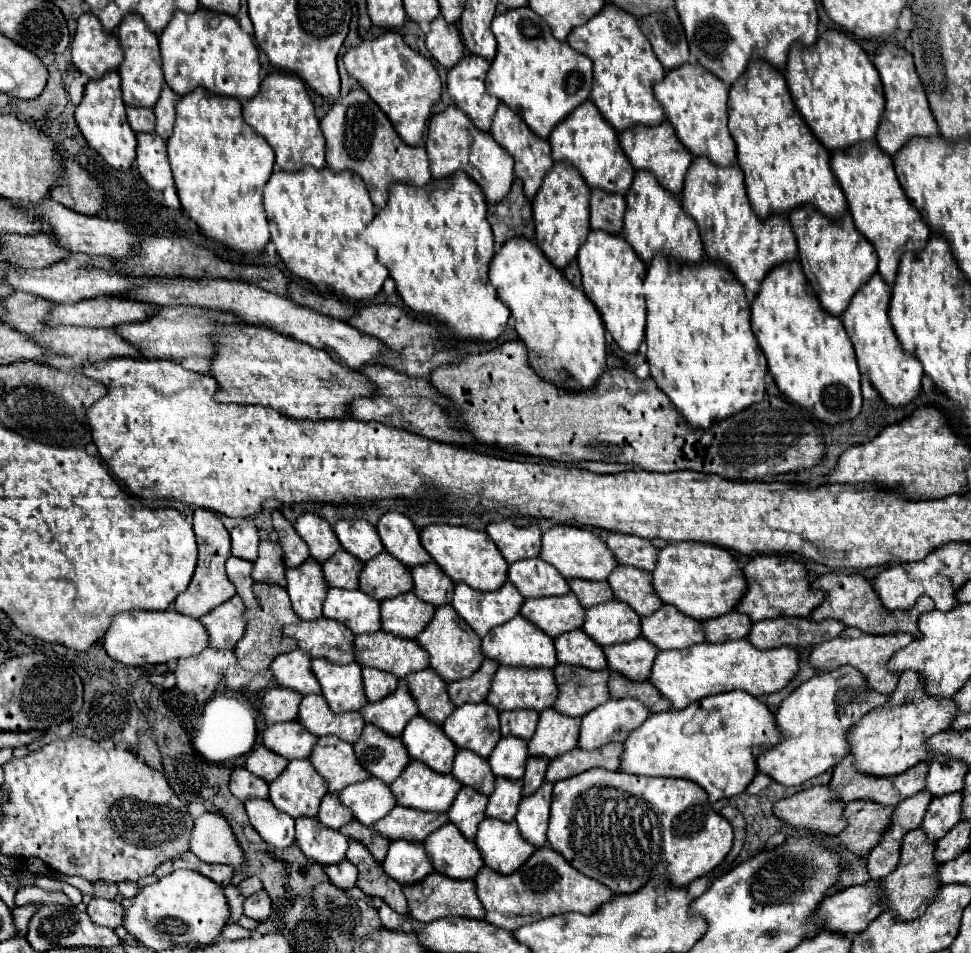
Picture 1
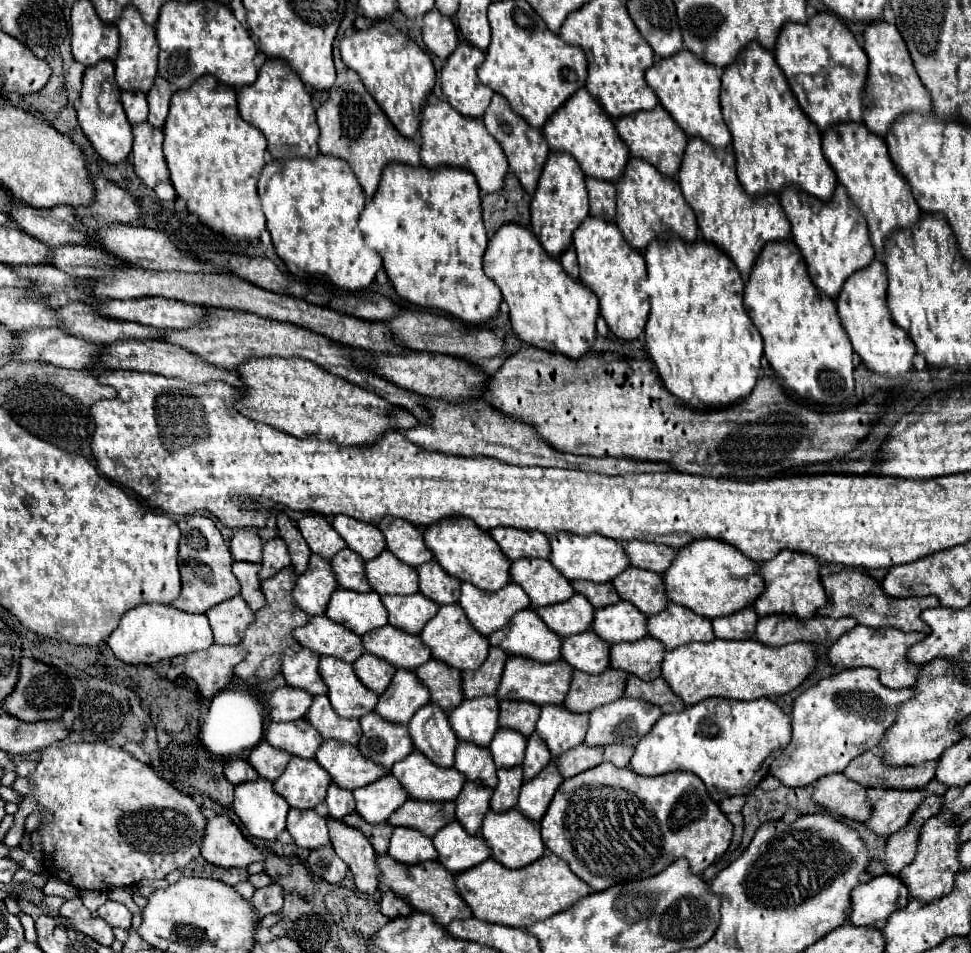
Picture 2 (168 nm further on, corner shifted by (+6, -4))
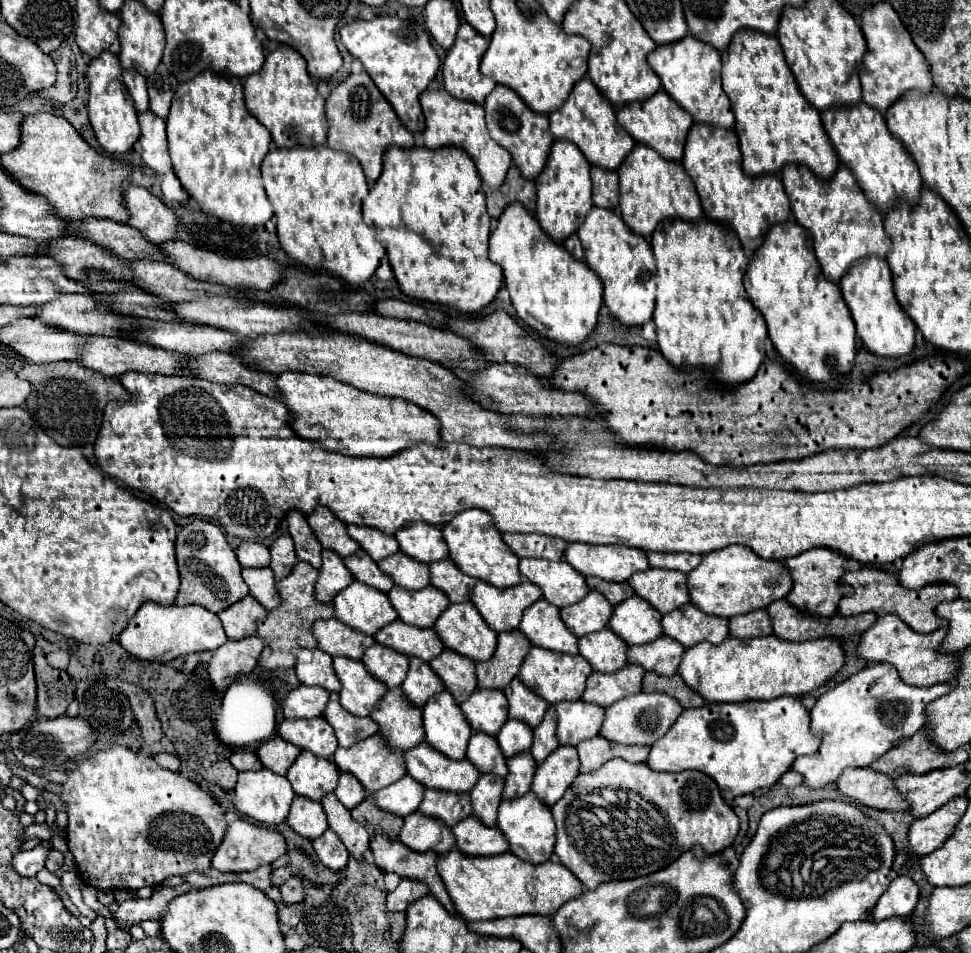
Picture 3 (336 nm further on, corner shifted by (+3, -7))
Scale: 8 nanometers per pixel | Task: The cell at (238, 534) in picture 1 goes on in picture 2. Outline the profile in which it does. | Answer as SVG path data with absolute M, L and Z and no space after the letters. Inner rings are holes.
M237 530L231 538L231 554L239 562L261 562L263 542L253 530Z

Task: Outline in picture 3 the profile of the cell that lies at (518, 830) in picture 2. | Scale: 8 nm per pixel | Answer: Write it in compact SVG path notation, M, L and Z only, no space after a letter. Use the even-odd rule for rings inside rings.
M534 793L502 801L498 807L498 829L504 833L510 853L514 853L522 861L538 865L548 861L550 855L554 853L554 841L556 841L554 819L550 809L546 809L544 803L538 803L538 797L534 797Z

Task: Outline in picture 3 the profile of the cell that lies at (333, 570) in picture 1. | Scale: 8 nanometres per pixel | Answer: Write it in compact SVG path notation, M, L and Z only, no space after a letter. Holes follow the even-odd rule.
M364 549L356 551L354 555L348 555L344 559L344 565L348 567L348 571L352 573L352 577L356 581L362 581L362 583L366 583L366 585L370 585L370 587L374 587L374 589L378 589L382 593L388 593L394 587L392 579L386 577L378 569L376 561L372 561L372 557Z

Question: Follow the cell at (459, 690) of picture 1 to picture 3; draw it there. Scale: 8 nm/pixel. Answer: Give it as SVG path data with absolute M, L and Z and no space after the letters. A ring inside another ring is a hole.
M514 629L508 633L500 633L498 647L492 659L484 663L476 663L478 689L502 691L516 677L528 651L530 651L530 643L520 631Z

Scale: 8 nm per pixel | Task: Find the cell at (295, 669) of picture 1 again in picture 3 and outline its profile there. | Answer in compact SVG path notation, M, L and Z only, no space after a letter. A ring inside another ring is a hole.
M296 649L296 677L302 685L338 691L340 683L332 669L332 657L320 649Z

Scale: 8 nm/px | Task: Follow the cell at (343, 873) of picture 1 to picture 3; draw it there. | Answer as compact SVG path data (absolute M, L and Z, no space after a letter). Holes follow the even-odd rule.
M326 831L318 839L314 839L312 845L314 845L314 851L316 851L320 863L326 869L330 869L330 871L342 871L346 867L348 853L346 853L342 841L338 839L338 835L334 835L332 831Z

